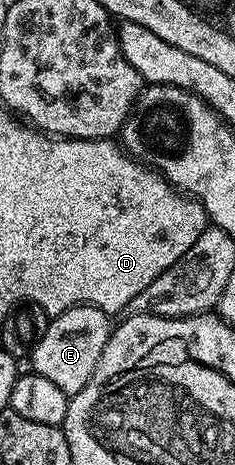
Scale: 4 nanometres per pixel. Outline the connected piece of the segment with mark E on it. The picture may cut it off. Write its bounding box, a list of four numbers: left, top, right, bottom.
[30,306,113,396]

